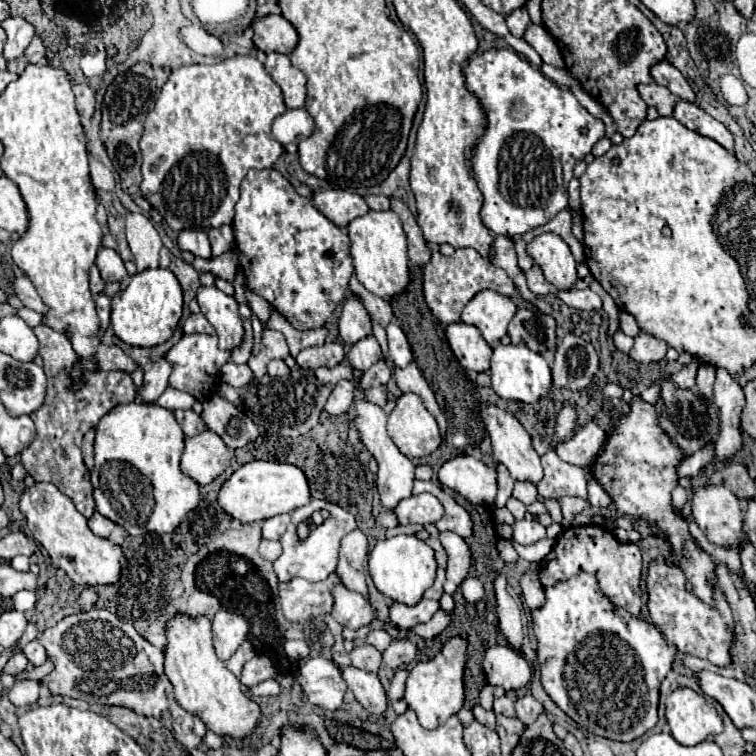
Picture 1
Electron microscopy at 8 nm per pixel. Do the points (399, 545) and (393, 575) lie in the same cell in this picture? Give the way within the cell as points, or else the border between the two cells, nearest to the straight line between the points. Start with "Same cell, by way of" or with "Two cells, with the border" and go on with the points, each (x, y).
Same cell, by way of (391, 558)

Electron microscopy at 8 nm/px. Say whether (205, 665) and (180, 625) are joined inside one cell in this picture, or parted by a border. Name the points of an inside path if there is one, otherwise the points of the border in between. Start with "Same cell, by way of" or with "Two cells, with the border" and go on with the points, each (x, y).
Same cell, by way of (193, 645)

